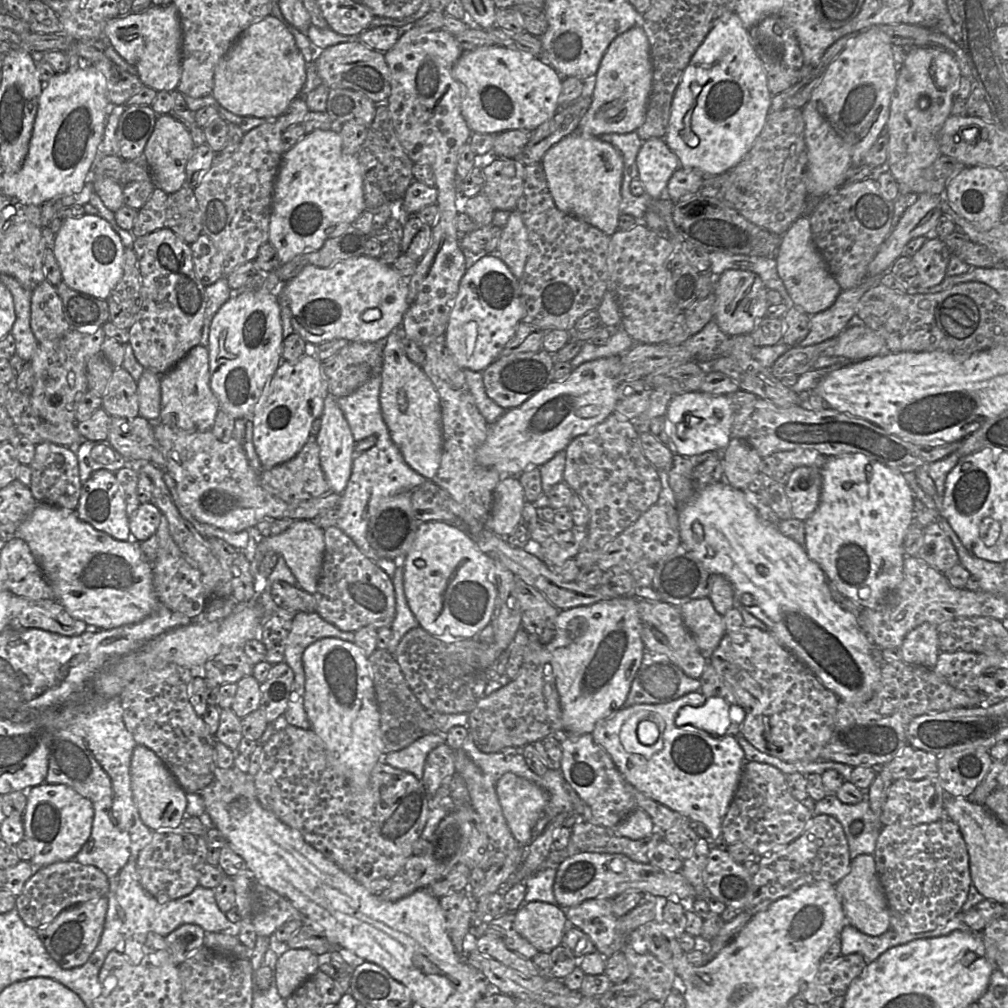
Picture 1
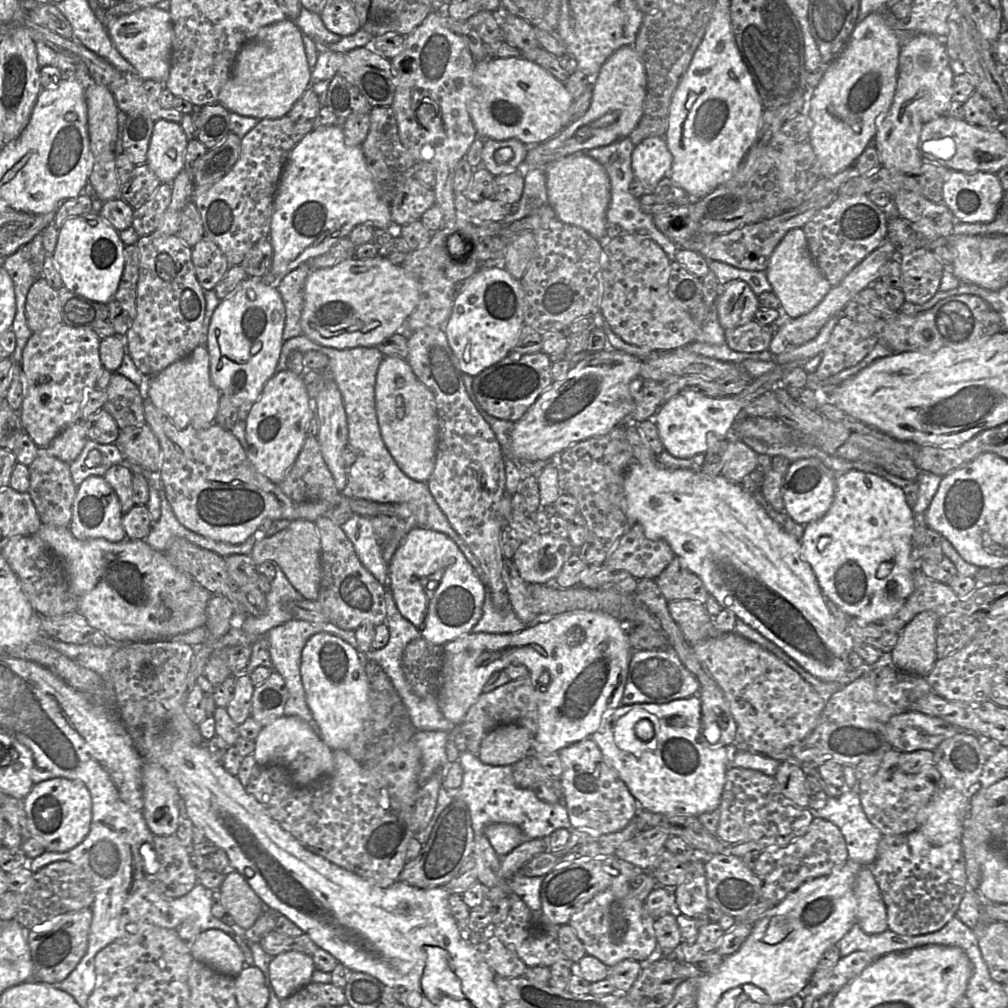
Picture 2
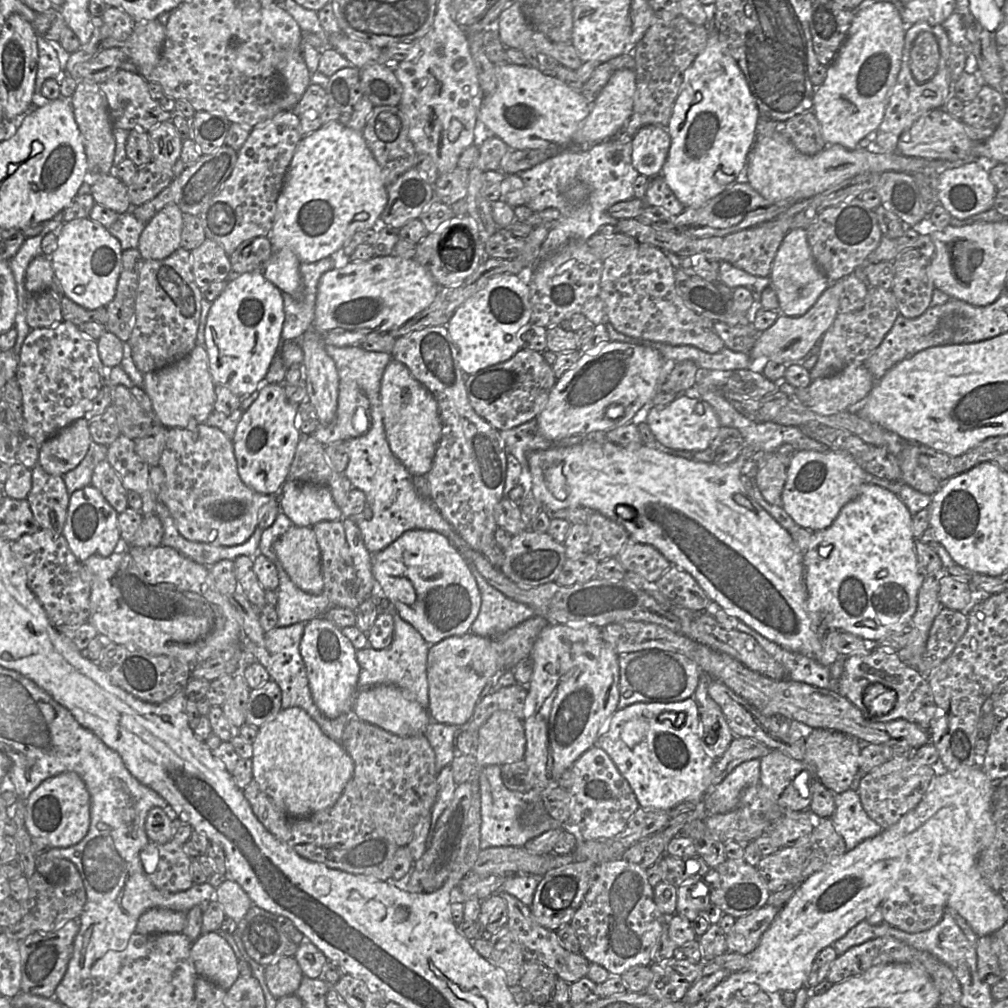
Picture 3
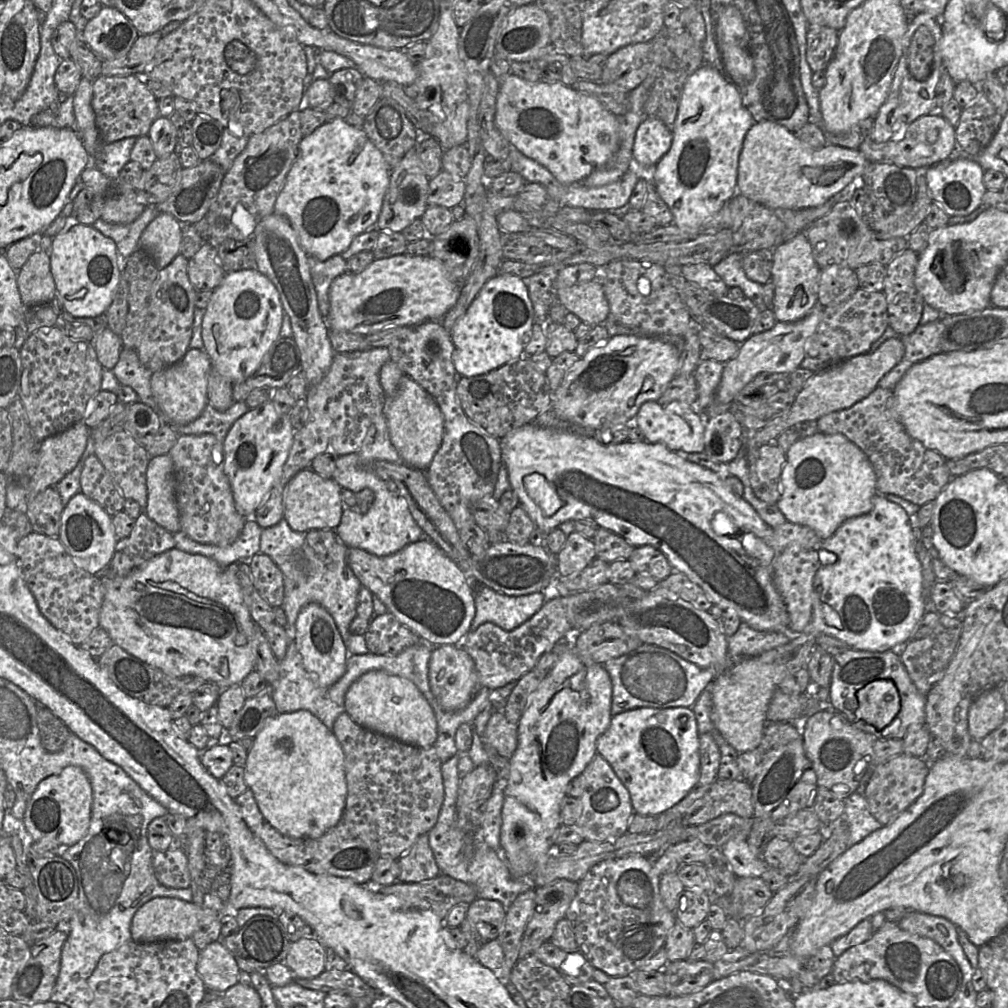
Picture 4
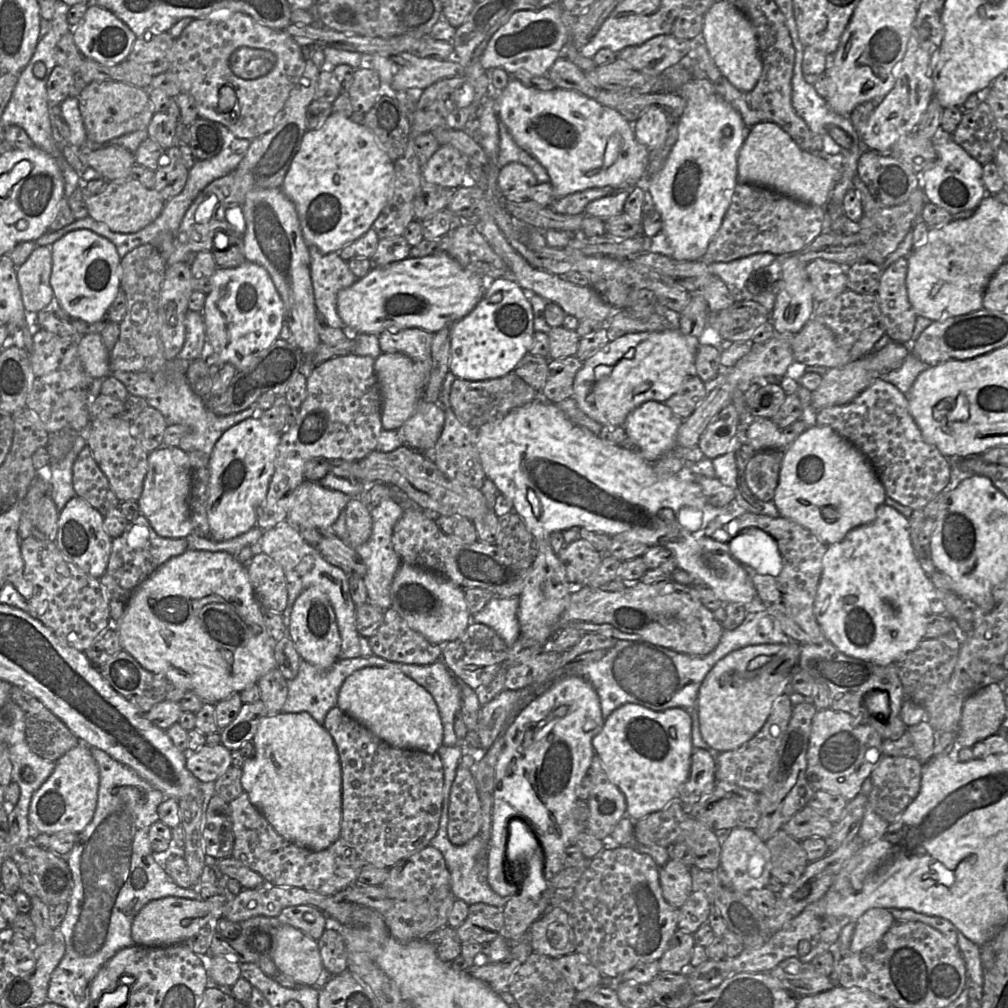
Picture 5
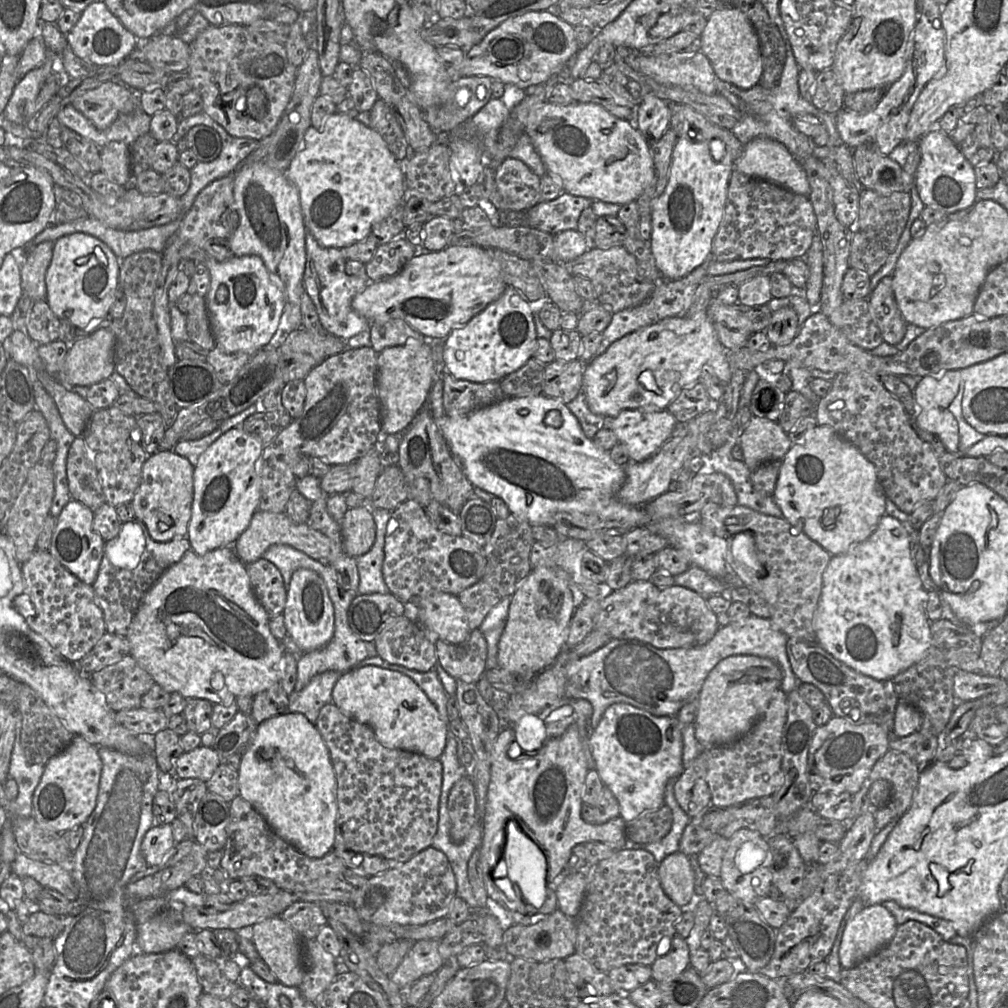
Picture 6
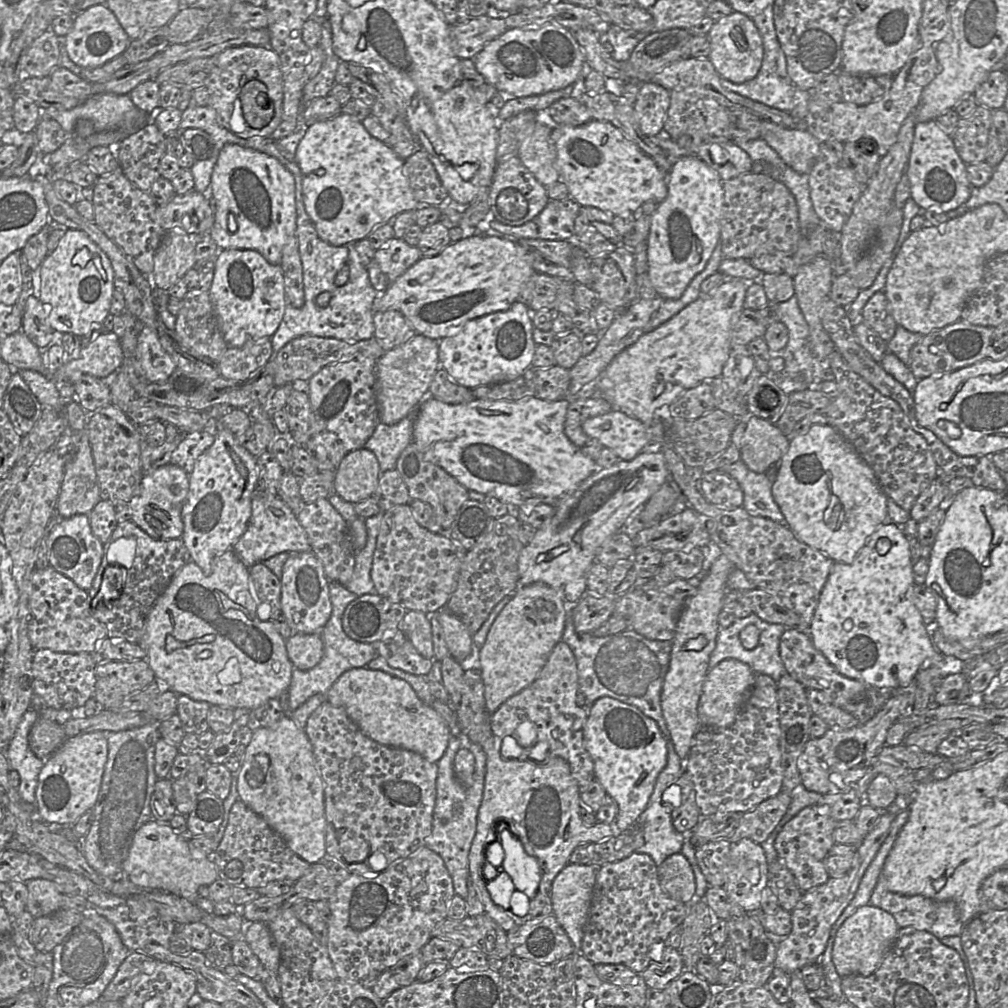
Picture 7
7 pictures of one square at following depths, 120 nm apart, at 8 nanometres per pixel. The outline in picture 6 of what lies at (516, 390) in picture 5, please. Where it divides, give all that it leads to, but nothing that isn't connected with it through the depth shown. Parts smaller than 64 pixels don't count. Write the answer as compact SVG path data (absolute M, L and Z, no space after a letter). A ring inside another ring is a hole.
M443 373L443 406L451 418L462 418L506 398L499 381L475 383Z

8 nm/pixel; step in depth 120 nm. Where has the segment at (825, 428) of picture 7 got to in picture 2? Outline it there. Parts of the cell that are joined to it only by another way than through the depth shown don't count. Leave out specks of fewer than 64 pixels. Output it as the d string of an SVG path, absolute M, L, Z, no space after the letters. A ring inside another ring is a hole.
M806 458L791 463L782 485L784 512L796 523L804 526L821 519L834 500L835 479L835 473L817 458Z

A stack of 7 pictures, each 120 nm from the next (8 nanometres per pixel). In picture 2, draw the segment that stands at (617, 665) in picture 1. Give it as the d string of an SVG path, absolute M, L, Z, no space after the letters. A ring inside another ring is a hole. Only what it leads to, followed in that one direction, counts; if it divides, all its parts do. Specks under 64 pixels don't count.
M578 609L553 617L539 616L538 622L513 634L471 632L443 645L437 704L443 716L459 726L469 708L482 695L493 674L504 671L511 664L523 664L536 686L538 728L533 737L534 748L538 752L559 752L567 746L591 737L601 726L606 715L621 706L632 653L625 625L615 616L603 611ZM543 671L548 671L551 678L546 692L541 692L541 685L538 682Z

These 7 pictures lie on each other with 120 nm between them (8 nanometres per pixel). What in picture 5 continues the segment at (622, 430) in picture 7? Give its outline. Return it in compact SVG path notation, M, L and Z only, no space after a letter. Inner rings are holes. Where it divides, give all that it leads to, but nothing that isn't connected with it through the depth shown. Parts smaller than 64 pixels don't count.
M647 401L631 411L623 424L627 437L636 445L637 452L650 463L655 463L663 455L676 447L677 432L683 419L662 402Z

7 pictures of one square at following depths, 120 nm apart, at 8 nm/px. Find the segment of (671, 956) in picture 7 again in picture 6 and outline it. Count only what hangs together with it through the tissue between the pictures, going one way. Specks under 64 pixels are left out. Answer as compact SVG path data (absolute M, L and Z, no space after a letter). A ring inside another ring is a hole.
M675 934L669 952L658 957L651 965L651 980L657 983L670 980L681 974L690 964L691 949L689 943L686 939Z

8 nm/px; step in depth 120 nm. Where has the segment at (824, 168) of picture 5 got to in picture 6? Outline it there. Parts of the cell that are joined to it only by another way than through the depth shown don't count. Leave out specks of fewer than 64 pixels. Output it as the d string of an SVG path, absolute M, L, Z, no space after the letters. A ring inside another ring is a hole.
M758 137L744 145L741 155L734 162L734 168L747 176L775 183L795 194L809 198L811 193L810 184L802 166L782 143L769 138Z

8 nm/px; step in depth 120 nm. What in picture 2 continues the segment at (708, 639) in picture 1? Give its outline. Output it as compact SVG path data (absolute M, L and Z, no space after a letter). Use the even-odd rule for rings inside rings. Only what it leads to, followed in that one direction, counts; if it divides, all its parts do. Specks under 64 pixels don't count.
M676 600L668 602L669 613L690 644L696 644L716 635L714 618L708 613L706 605L695 600Z

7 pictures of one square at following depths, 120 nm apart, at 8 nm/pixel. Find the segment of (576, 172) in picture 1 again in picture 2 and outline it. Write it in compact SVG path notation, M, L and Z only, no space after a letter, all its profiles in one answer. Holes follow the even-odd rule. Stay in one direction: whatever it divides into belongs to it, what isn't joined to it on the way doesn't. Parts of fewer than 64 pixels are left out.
M586 153L558 159L545 168L548 203L556 217L579 227L602 242L606 240L607 209L611 200L611 185L606 169Z

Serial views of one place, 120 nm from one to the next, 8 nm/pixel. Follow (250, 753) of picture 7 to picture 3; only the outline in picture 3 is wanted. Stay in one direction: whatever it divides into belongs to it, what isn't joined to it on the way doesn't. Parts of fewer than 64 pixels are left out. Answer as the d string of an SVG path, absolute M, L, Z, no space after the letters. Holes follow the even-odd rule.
M281 710L258 728L252 743L252 775L272 802L292 817L332 807L351 779L354 763L340 742L328 737L305 710Z

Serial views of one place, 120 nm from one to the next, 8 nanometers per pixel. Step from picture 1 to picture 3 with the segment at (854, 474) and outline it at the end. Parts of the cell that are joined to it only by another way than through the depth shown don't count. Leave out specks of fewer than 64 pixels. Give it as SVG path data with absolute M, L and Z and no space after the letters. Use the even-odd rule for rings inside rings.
M871 483L861 485L857 496L843 506L828 528L812 531L808 550L803 556L810 611L823 615L823 620L825 614L831 613L832 627L867 643L876 643L888 633L911 624L924 579L919 573L914 550L912 518L896 494Z

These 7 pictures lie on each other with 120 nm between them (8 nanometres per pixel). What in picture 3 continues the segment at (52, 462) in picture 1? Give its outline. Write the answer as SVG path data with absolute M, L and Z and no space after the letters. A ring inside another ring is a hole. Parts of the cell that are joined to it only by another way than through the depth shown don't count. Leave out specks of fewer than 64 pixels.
M37 463L32 469L32 488L27 501L41 530L61 535L70 500L62 476L50 475Z

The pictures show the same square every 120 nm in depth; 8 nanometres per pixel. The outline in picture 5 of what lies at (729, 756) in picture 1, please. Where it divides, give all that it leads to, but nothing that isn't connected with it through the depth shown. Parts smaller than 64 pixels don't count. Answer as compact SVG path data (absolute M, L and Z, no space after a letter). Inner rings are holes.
M626 703L615 709L606 719L602 730L593 737L592 747L601 760L608 779L616 785L626 799L626 816L638 821L663 810L679 796L680 787L689 778L691 768L692 717L684 708L654 711L644 706Z

